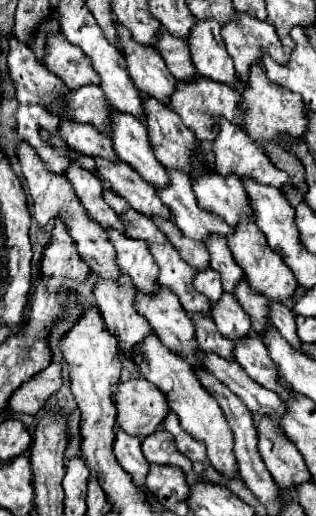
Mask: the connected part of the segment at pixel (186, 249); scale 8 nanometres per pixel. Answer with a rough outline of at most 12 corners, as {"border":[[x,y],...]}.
{"border":[[164,218],[152,220],[196,270],[210,266],[204,244],[182,236],[178,226]]}

